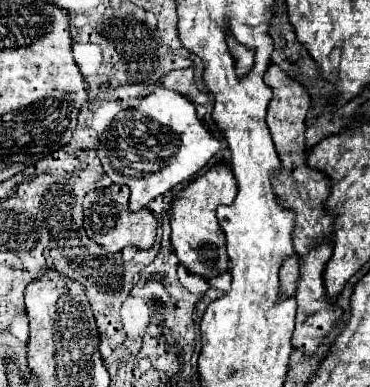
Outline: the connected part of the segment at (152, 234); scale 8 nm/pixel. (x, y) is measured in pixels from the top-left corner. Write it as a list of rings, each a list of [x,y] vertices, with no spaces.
[[[112,184],[110,188],[98,188],[84,196],[82,208],[84,208],[84,230],[86,234],[106,248],[108,252],[120,252],[126,246],[134,246],[138,250],[148,250],[154,244],[156,238],[156,218],[148,208],[142,208],[138,212],[128,210],[128,196],[130,190],[122,184]]]

